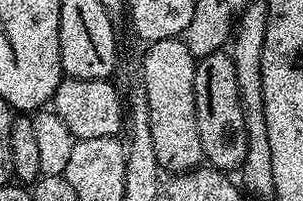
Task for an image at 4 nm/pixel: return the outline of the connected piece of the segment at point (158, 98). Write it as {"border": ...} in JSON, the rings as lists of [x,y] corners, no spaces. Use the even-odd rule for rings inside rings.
{"border":[[[170,37],[150,42],[143,57],[142,89],[149,105],[149,126],[153,137],[154,154],[160,170],[168,174],[189,173],[200,168],[205,158],[201,147],[201,135],[197,131],[195,114],[195,63],[197,58],[191,54],[186,40]]]}

